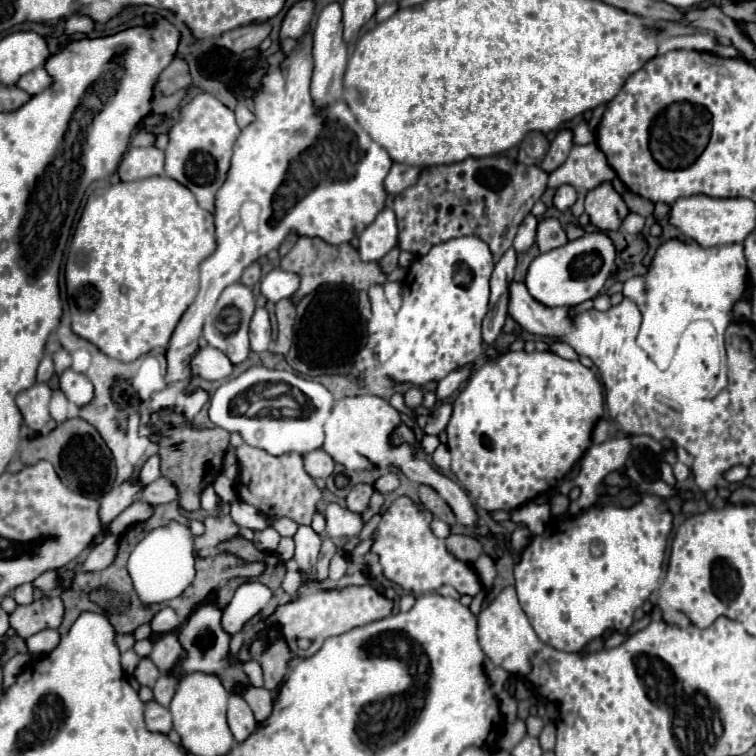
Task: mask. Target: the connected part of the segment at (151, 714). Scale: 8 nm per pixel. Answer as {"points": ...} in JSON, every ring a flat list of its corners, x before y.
{"points":[[148,701,144,705,144,719,146,727,156,733,170,733,172,729,172,715,168,713,168,707,162,707,156,701]]}

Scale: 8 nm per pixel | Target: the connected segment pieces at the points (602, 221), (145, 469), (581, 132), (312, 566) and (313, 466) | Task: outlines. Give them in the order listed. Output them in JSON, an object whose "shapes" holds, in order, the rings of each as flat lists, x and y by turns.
{"shapes":[[[604,181,586,193,586,213,598,229,614,231,620,229,622,219,628,215,628,207,612,183]],[[152,455,144,465,142,465,142,469,140,469,140,481,138,481,138,485,140,487,146,487,148,483,152,483,154,479,158,479,160,477,160,469,158,469,158,463,160,461,156,461,156,455]],[[582,120,581,123,573,129,575,144,588,144,595,140,595,136,590,131,588,123]],[[300,525,292,539,296,543,294,559,298,561,300,569,306,571,306,575,312,579,316,571,316,559,322,547,322,535,318,535,310,525]],[[318,449,304,455,304,469,314,479,326,479,334,473,334,459,326,451]]]}

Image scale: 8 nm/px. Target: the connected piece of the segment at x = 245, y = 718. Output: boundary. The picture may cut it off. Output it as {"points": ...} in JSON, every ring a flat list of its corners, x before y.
{"points":[[230,695,228,701,228,727,234,735,234,739,240,743,244,741,252,729,256,727,256,719,252,715,252,709,240,695]]}

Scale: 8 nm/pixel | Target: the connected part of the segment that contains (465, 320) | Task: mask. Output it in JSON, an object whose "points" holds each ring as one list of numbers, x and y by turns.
{"points":[[456,237,448,239,440,245,434,245,426,255,418,257,404,281,402,281,402,307,398,311,396,323,396,343,398,349,394,357,382,363,378,369,372,371,372,381,382,375,390,375,398,383,412,383,416,387,426,385,430,381,440,381,450,371,472,363,482,351,482,335,480,325,488,311,488,295,490,295,490,275,494,271,494,259,484,241,480,237]]}

